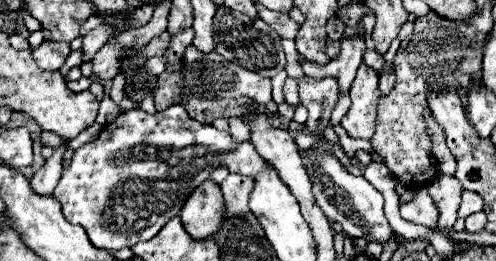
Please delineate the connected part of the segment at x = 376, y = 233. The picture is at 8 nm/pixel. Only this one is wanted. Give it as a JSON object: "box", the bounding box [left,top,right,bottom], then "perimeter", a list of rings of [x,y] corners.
{"box":[301,146,393,244],"perimeter":[[[313,146],[301,152],[301,156],[307,176],[313,182],[313,196],[317,200],[317,206],[331,222],[339,222],[343,226],[343,232],[353,238],[365,236],[367,240],[379,240],[385,244],[393,236],[393,230],[383,214],[383,194],[379,190],[375,190],[365,178],[357,178],[347,172],[347,168],[325,148]]]}

